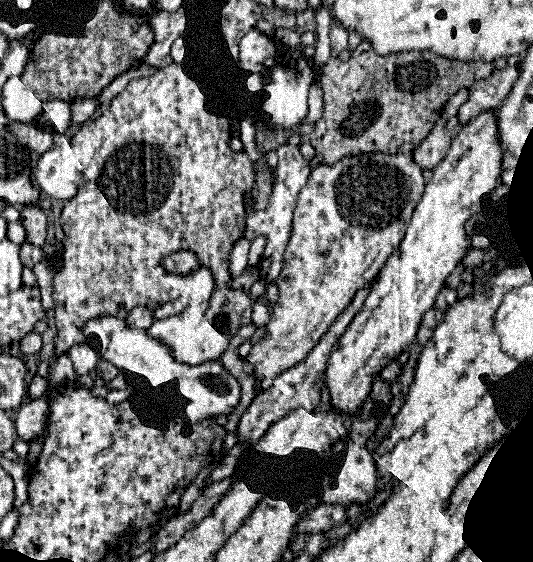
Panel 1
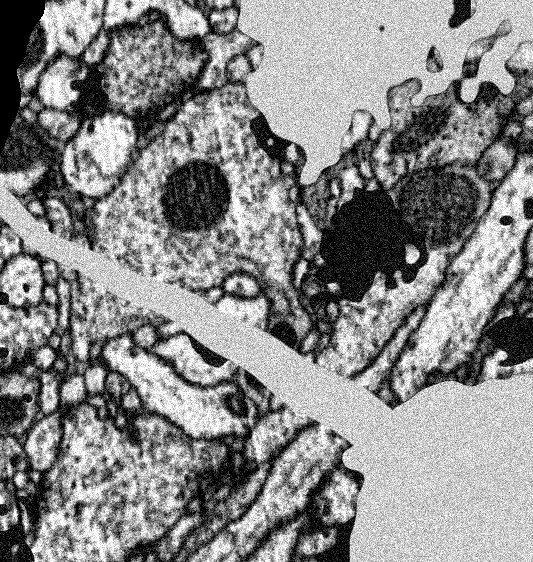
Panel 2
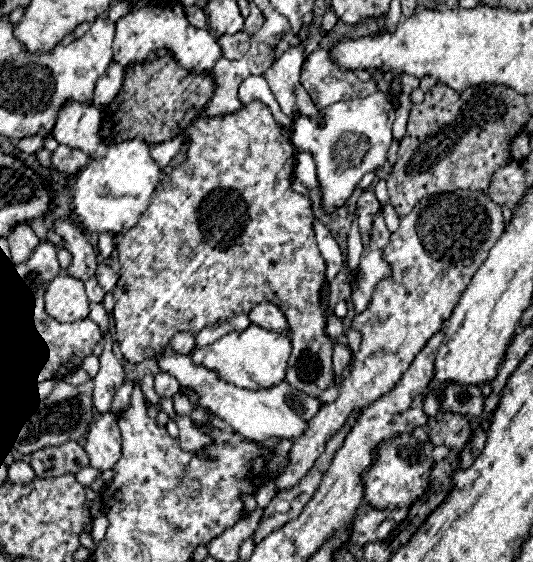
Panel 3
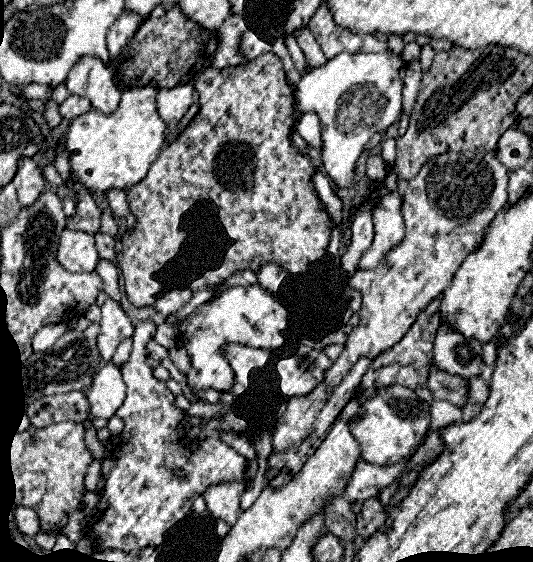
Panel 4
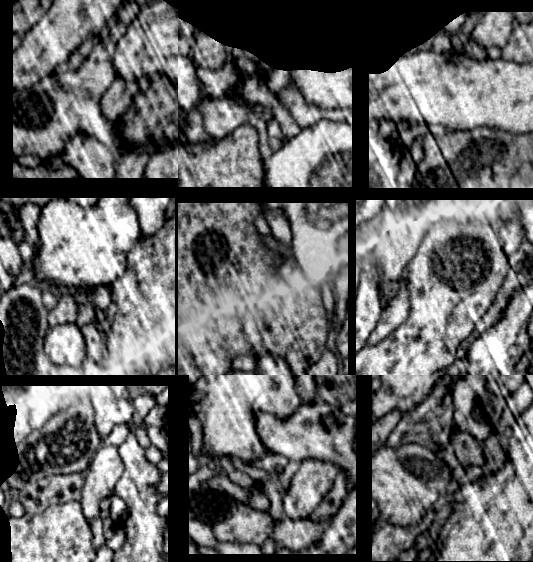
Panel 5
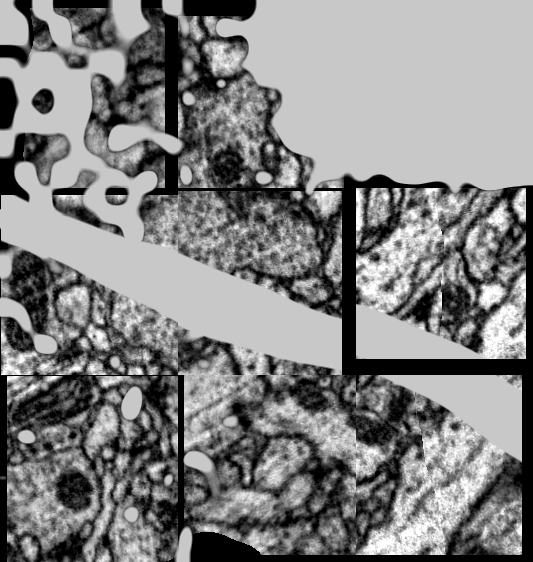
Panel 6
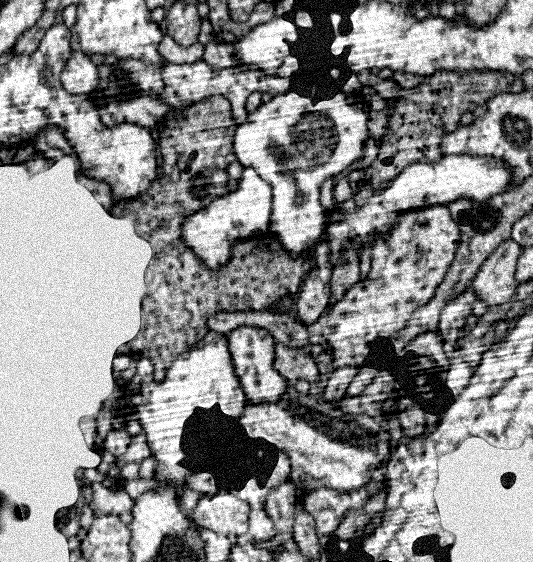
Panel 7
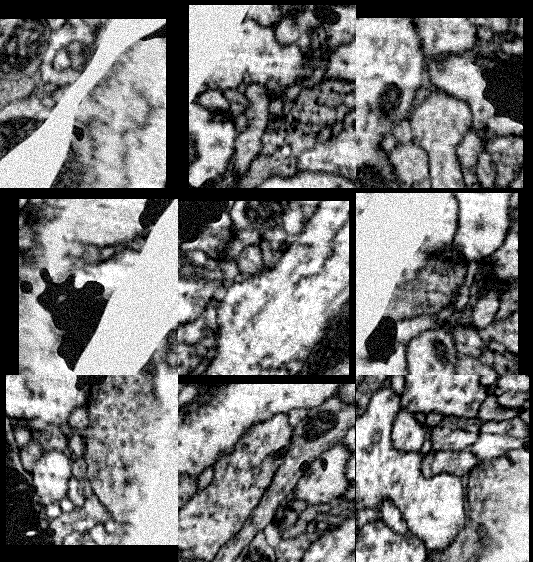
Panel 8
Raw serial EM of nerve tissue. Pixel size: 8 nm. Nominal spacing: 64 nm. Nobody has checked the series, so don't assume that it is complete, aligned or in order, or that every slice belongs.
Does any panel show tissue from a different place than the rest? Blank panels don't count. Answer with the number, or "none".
none

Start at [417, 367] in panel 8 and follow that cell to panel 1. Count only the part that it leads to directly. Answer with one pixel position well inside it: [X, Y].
[181, 263]

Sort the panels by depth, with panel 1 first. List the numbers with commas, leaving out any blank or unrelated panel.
1, 2, 3, 4, 5, 6, 7, 8

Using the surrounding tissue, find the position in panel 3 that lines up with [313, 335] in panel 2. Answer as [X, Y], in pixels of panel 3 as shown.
[339, 361]

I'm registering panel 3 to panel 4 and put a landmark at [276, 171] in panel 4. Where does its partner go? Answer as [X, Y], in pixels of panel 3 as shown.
[267, 217]

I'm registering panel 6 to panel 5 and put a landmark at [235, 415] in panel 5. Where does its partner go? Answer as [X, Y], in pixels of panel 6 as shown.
[206, 397]

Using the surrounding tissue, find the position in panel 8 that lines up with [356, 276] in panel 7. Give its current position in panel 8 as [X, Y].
[200, 479]

